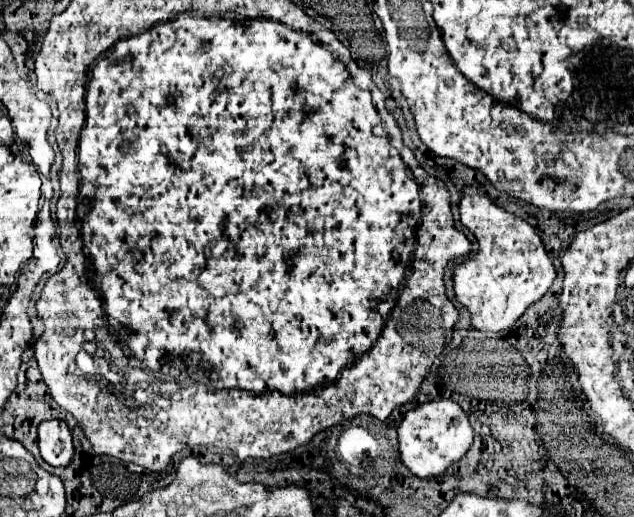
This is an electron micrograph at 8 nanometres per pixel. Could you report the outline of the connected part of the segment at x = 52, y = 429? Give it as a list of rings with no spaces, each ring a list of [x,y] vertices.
[[[46,420],[38,426],[38,446],[50,466],[66,466],[74,454],[72,436],[64,420]]]

